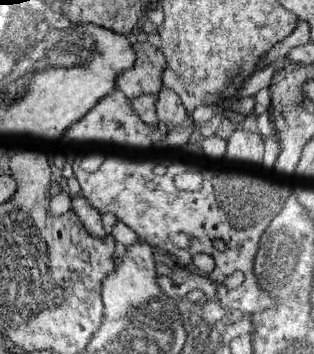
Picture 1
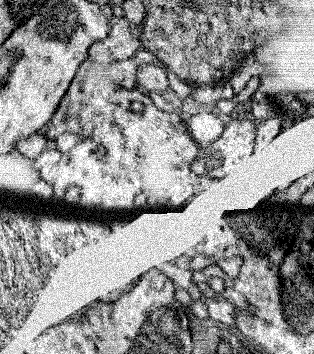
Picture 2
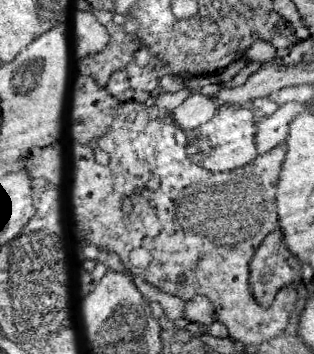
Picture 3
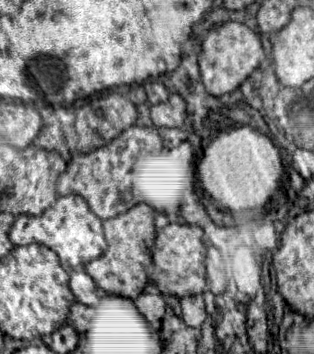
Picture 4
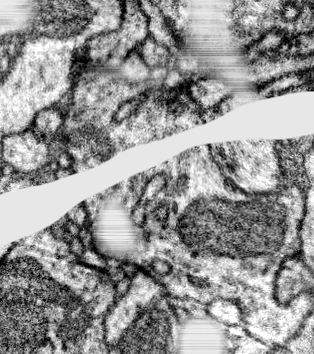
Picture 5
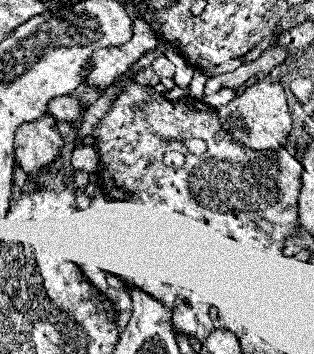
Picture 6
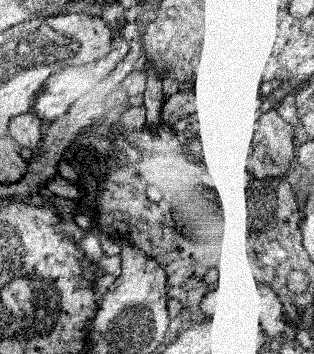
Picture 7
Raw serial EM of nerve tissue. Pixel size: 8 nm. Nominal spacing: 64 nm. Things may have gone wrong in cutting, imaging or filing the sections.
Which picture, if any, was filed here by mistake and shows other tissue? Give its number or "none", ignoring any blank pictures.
4

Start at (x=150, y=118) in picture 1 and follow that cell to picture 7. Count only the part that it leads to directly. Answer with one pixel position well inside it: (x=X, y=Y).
(x=117, y=98)

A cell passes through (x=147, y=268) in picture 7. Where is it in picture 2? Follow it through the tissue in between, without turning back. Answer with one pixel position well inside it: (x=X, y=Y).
(x=153, y=341)

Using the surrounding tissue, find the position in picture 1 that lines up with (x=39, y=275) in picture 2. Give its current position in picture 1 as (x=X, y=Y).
(x=46, y=291)

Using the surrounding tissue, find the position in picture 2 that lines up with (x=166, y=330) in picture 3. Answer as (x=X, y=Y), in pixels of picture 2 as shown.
(x=199, y=325)

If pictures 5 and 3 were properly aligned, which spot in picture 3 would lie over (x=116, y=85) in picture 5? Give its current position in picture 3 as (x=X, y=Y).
(x=102, y=105)

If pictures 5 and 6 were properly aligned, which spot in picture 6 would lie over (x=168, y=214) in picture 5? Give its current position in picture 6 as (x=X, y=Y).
(x=182, y=166)

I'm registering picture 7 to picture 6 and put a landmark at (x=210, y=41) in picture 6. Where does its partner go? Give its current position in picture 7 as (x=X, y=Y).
(x=180, y=51)

